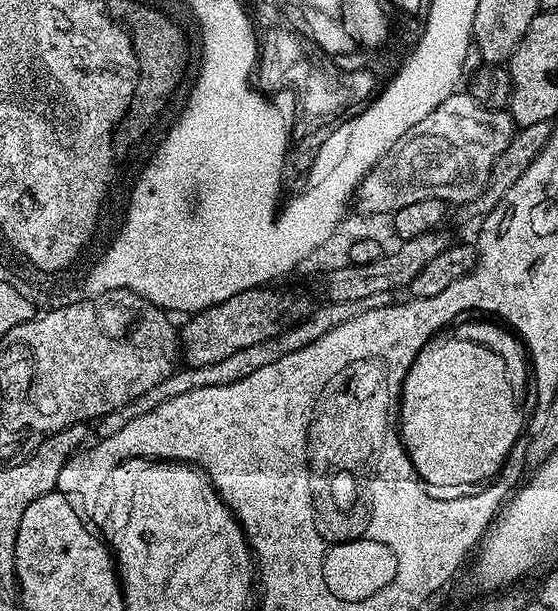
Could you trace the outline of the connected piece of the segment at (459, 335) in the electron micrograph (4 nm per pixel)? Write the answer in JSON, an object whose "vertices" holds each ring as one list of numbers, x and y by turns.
{"vertices":[[494,321,482,322,486,323,459,322,457,325,451,325,439,331,433,339,429,339,420,349,420,353,414,358,408,369,405,381,402,382,398,434,402,436,402,444,416,469,419,479,430,489,438,489,434,487,470,489,483,481,493,480,501,472,510,452,519,446,518,438,522,435,522,410,526,407,526,391,528,395,528,355,523,344,505,326]]}

